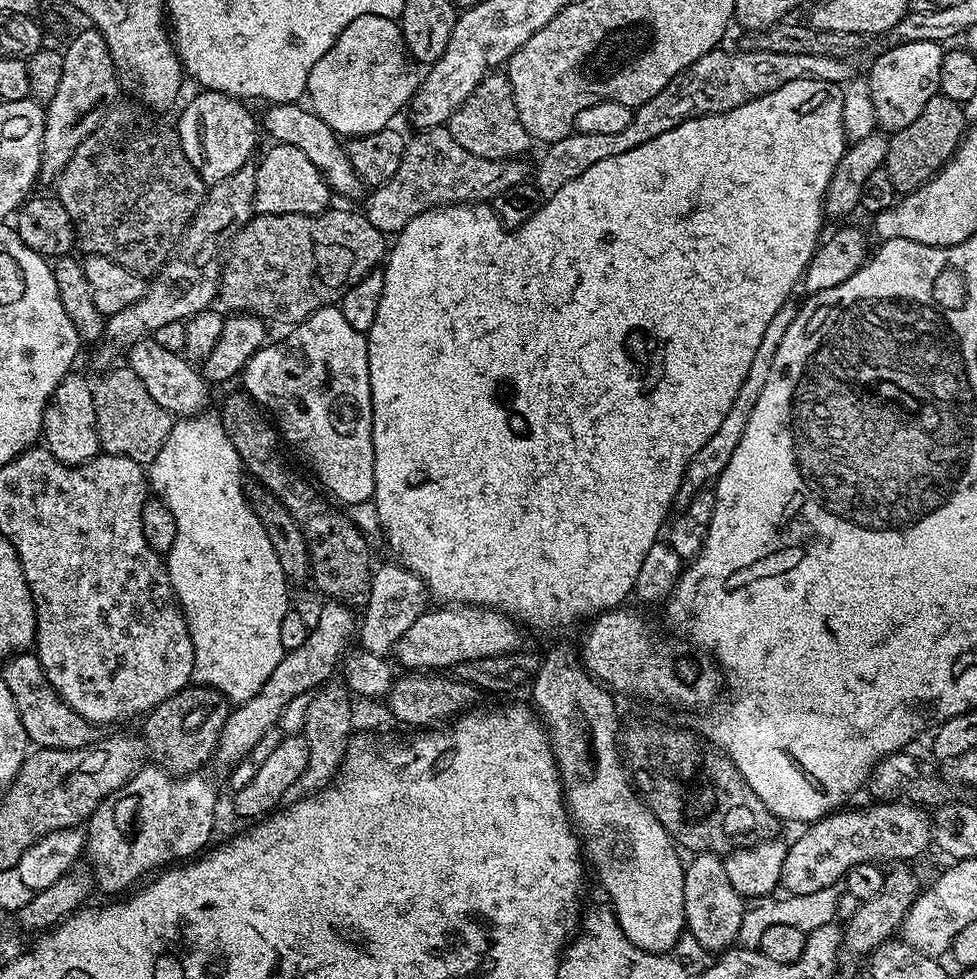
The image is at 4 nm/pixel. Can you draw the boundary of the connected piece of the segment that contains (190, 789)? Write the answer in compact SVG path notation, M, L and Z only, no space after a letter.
M148 762L137 770L136 776L130 778L130 782L114 790L114 794L110 794L97 806L86 822L86 860L99 891L101 888L104 892L125 893L122 891L128 887L131 889L131 884L143 872L155 873L171 865L173 861L187 861L209 847L208 839L211 838L212 827L216 824L216 788L202 775L204 774L197 771L188 776L173 776L159 764Z

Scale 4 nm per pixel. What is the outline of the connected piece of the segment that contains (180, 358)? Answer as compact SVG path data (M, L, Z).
M156 339L139 340L133 348L128 349L126 364L134 370L134 374L138 374L150 398L154 398L154 402L158 402L158 406L162 406L162 410L169 412L173 418L199 416L207 409L204 407L208 404L210 385L204 379L203 371L189 363L181 353L158 346Z

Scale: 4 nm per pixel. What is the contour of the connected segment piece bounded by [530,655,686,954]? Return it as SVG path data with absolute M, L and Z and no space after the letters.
M545 655L540 661L540 671L530 681L531 688L531 703L548 729L552 753L556 755L556 764L560 768L560 783L564 785L564 802L568 805L569 817L582 841L583 855L591 871L592 868L596 871L601 886L608 891L607 899L620 928L642 950L671 953L680 935L684 936L686 932L683 902L686 864L684 860L680 861L681 853L662 822L654 818L637 789L630 783L618 747L622 723L616 713L617 697L589 676L583 663L572 656Z

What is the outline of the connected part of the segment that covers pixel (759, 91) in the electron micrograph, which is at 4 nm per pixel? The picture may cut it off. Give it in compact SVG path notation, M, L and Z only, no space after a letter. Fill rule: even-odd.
M724 51L708 52L685 72L676 75L661 92L650 98L650 102L641 104L633 111L632 121L630 126L626 126L626 130L618 134L582 134L573 131L571 136L551 141L545 147L548 149L545 150L540 165L534 168L534 183L541 197L547 198L562 190L566 182L578 178L578 174L585 170L590 170L594 162L602 162L602 158L614 158L614 154L626 154L626 150L634 150L634 146L642 146L642 142L650 142L650 138L658 138L658 134L666 134L666 130L674 130L687 120L734 110L734 106L742 106L754 98L762 98L778 90L778 86L786 86L786 82L817 80L843 86L857 75L855 59L846 56L834 58L826 54Z

